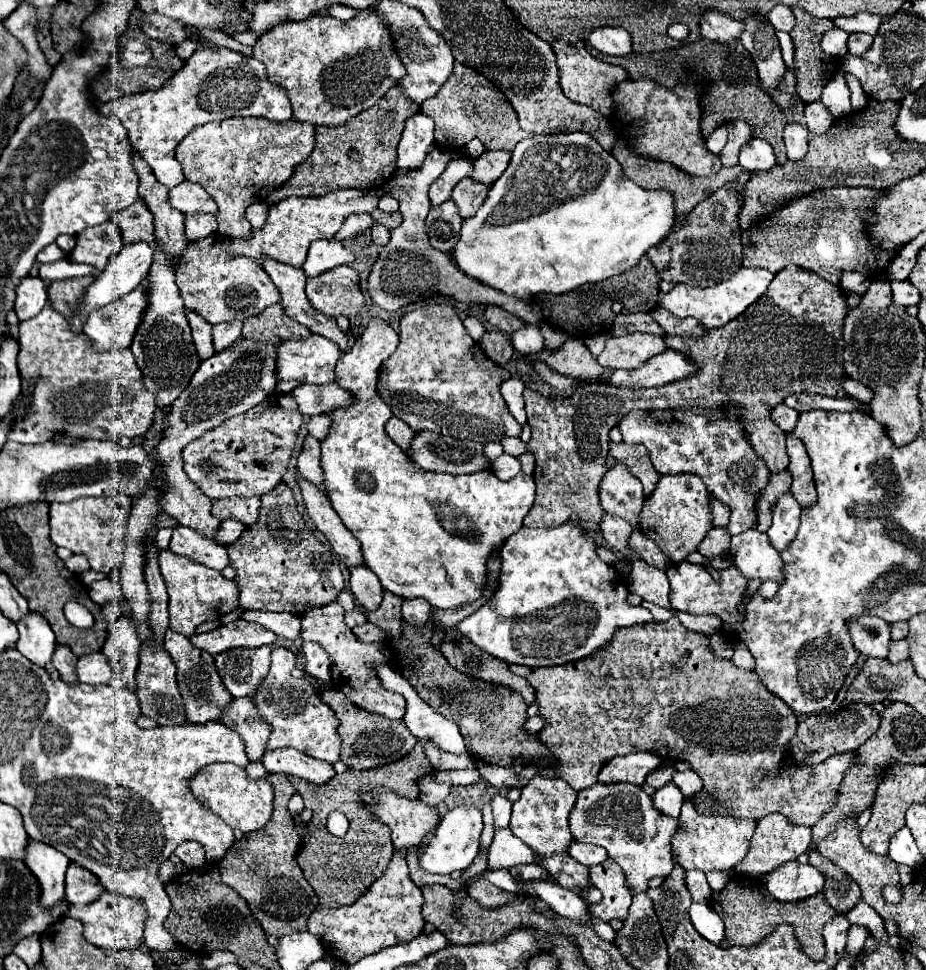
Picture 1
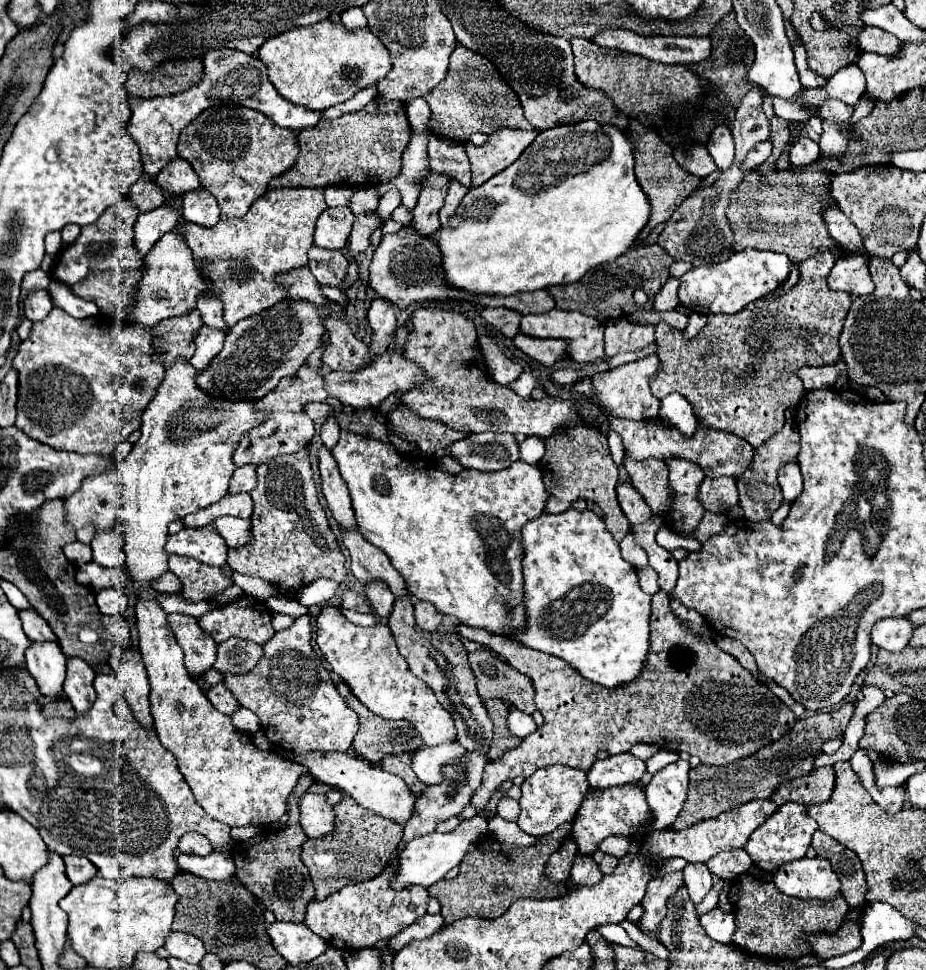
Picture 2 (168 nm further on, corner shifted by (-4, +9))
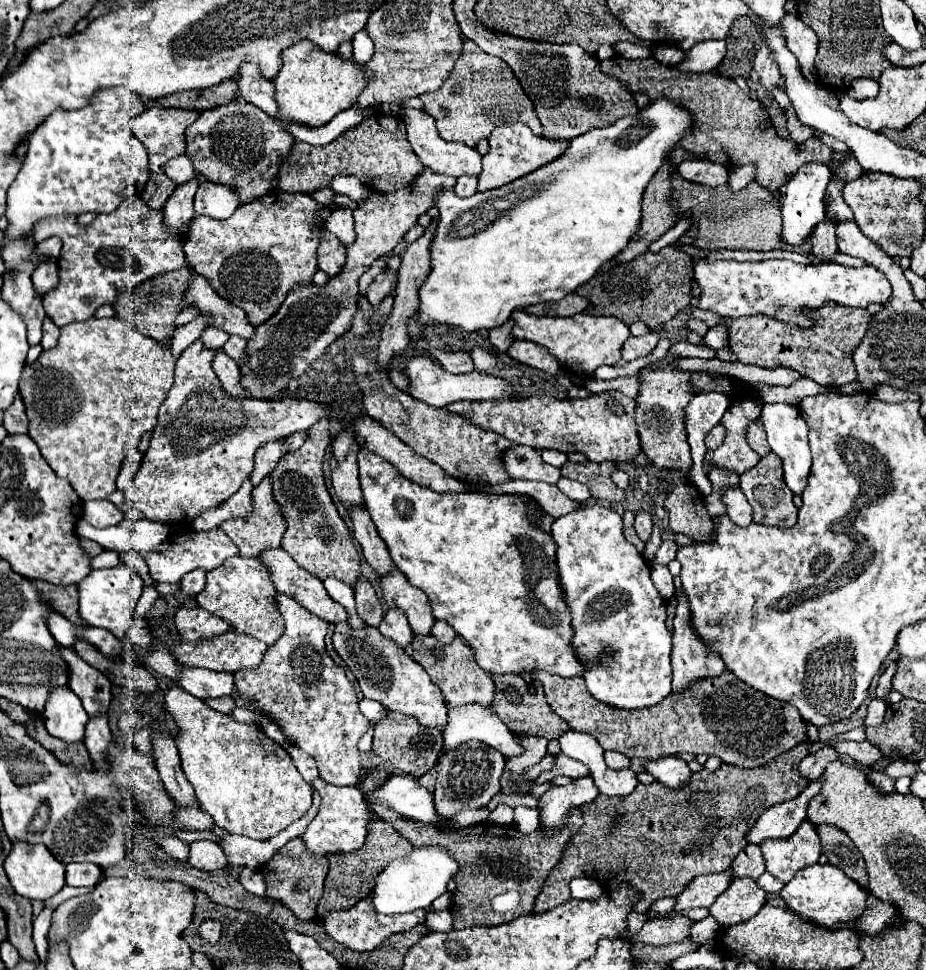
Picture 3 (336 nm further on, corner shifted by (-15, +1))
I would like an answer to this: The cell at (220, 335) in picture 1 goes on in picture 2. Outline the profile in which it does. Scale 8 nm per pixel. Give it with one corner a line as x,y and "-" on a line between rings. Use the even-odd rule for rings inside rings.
280,188
260,196
242,218
222,216
212,228
184,222
182,234
196,264
204,274
212,276
220,292
228,328
242,318
264,312
286,296
286,290
274,282
274,276
308,264
314,226
324,210
324,188

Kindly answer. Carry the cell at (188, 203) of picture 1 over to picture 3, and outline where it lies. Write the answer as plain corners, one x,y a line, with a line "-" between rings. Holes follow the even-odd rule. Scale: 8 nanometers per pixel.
183,154
181,158
169,160
169,162
165,164
165,174
167,174
175,184
183,184
183,182
187,182
187,180
191,180
191,178
197,176
197,172
193,170
191,160
189,160
185,154

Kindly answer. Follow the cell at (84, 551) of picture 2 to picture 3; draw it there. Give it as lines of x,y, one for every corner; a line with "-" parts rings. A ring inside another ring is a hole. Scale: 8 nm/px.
103,550
99,556
93,558
93,568
111,568
117,564
119,564
119,554
109,550

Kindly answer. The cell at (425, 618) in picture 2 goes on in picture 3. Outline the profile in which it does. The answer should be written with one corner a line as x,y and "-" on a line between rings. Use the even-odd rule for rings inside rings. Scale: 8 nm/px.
437,620
435,622
435,626
433,626
433,632
431,632
439,642
443,642
443,644
451,644
453,642
453,638
457,636
455,634
455,630
447,624
447,622
443,622
443,620

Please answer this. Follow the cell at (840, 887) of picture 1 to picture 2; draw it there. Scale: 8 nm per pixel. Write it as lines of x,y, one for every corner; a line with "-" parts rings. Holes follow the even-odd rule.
820,830
814,832
812,848
816,850
816,854
820,858
828,858
832,862
832,868
842,882
840,892
846,898
846,902
850,904
850,908
862,906
866,900
864,898
866,896
866,878
864,878
858,856
852,850
838,844
836,840
832,840
830,836
820,834

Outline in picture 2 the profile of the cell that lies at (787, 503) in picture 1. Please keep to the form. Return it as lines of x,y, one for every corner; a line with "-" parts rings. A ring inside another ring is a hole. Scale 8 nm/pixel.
786,464
786,466
778,472
778,484
780,484
780,488
782,488
784,502
788,502
788,504
796,502
796,498
800,496
800,490
802,490
800,466
798,466
798,464

